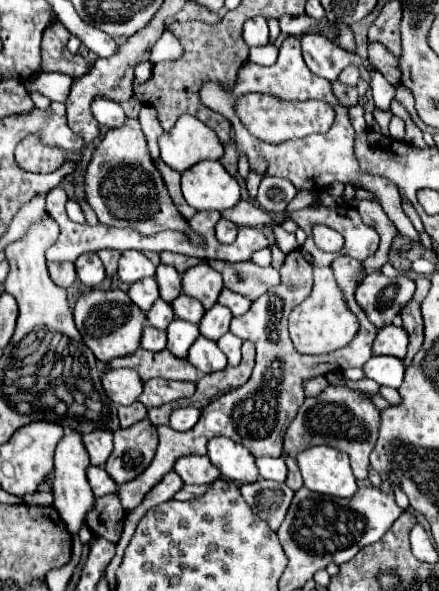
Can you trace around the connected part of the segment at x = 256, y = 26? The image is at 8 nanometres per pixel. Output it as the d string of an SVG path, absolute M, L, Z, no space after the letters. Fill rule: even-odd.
M252 17L244 23L244 41L250 47L260 47L268 43L268 25L264 17Z

